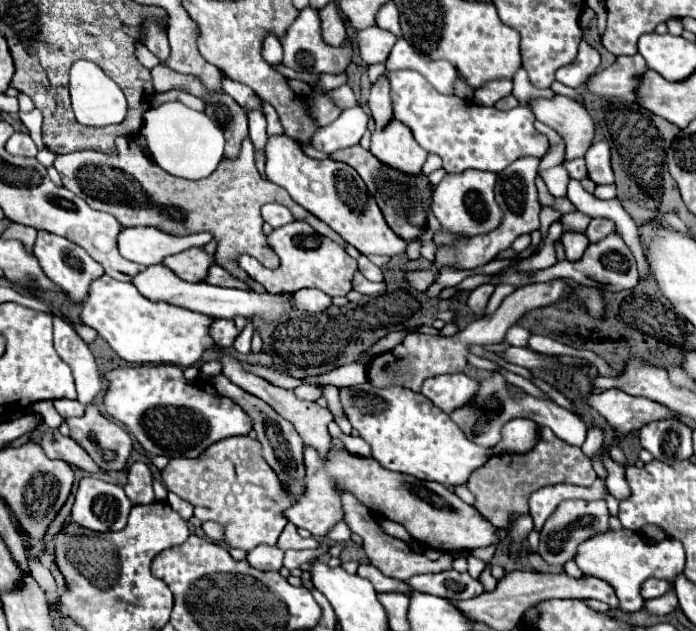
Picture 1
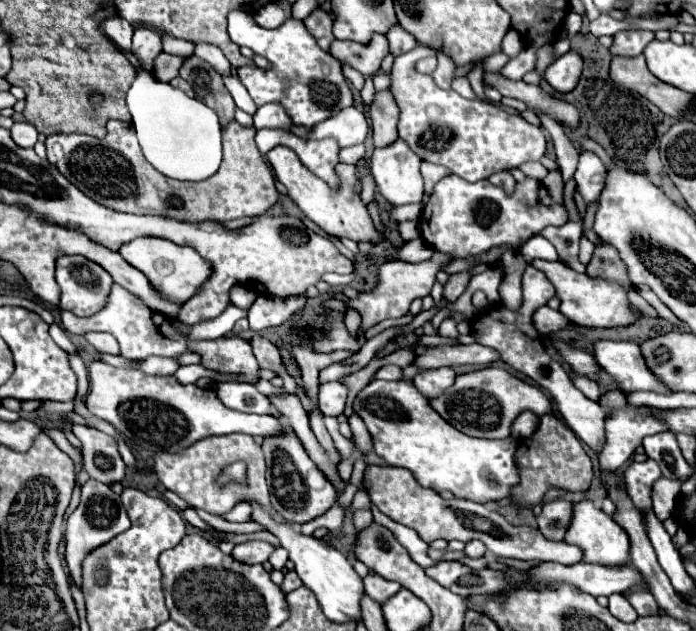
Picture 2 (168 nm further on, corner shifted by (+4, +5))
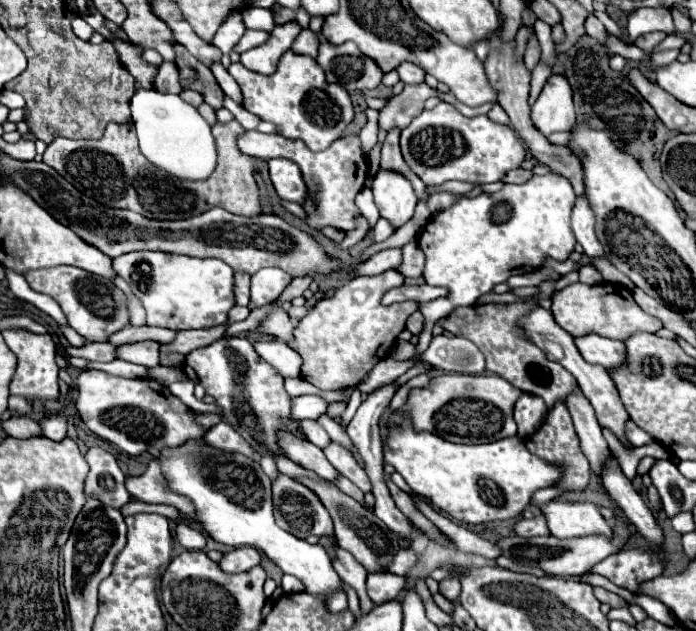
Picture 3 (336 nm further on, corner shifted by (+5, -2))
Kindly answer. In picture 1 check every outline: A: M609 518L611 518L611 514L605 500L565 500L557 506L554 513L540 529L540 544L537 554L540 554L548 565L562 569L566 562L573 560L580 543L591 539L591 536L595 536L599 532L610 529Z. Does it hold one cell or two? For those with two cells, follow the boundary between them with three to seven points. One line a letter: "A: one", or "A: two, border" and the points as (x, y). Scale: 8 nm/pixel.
A: one

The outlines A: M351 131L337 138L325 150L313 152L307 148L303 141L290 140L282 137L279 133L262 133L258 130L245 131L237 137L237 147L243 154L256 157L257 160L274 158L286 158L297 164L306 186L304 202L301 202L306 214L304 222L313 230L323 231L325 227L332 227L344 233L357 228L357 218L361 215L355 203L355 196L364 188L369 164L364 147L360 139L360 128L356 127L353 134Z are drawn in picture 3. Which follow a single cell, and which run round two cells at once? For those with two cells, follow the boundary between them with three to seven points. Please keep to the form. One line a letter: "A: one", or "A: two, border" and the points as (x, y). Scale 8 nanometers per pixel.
A: one

